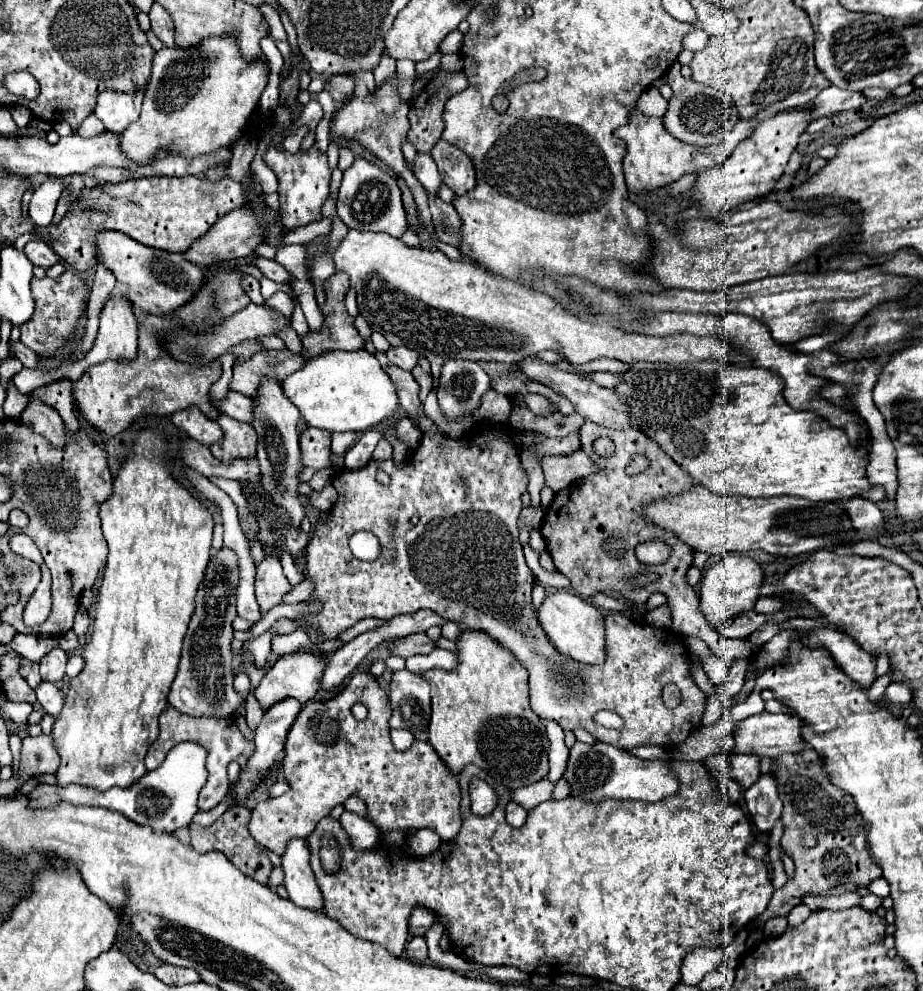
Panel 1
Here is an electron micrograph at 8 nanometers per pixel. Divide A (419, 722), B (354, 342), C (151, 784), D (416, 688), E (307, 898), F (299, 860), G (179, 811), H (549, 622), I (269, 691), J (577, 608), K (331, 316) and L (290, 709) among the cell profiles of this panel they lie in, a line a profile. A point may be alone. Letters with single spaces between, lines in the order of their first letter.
A D
B K
C G
E F
H J
I
L

